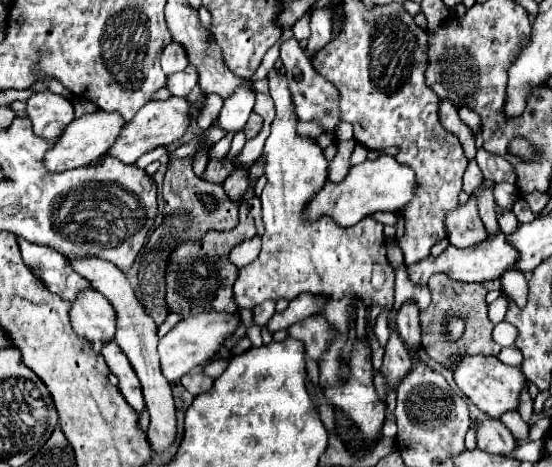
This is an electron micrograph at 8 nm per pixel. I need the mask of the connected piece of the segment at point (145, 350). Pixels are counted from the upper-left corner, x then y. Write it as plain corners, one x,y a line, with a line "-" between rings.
84,257
84,259
76,259
70,261
70,265
74,267
76,273
80,273
84,279
90,279
90,285
100,291
114,307
118,323
116,323
116,337
114,341
120,345
120,349
126,353
126,357
130,359
130,365
134,367
140,383
142,383
142,393
144,393
144,401
146,401
146,409
150,413
150,427
148,427
148,441
152,445
152,449
156,451
164,451
166,447
170,447
170,443
174,441
176,435
176,411
174,411
174,401
172,401
172,389
170,383
164,379
164,375
160,373
160,363
158,363
158,335
156,335
156,323
152,321
152,317
146,313
146,309
142,307
142,303
136,299
130,281
126,279
126,275
122,271
118,271
118,267
114,267
114,263
106,263
104,259
94,259
94,257

